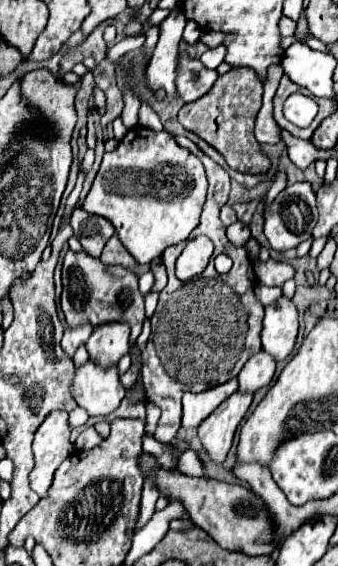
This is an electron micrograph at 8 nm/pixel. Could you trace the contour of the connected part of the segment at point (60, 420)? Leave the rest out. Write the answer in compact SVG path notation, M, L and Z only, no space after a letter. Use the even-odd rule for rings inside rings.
M53 411L34 435L32 450L35 466L29 474L29 483L39 497L47 497L49 485L53 483L53 473L67 457L75 453L69 433L71 429L67 425L67 413Z

